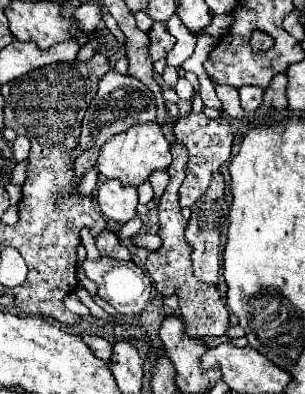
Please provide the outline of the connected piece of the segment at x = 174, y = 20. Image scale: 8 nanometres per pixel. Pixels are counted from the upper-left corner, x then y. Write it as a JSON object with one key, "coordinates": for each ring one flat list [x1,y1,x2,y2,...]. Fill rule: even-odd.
{"coordinates":[[171,17,167,23,167,31,177,39,175,47,169,51,167,55,167,65,173,65,173,67,179,67,185,59,191,57,193,49,195,49,195,35,183,25,183,21,179,17]]}

